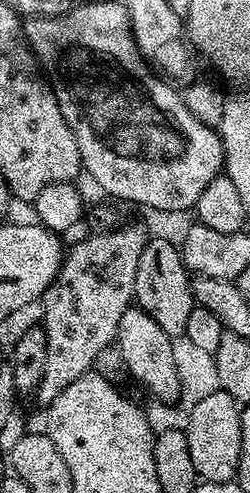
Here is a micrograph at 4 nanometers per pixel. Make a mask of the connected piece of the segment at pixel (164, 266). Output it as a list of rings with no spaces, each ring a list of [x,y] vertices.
[[[151,235],[144,246],[144,254],[140,254],[140,266],[136,270],[136,286],[134,300],[137,307],[152,318],[156,318],[160,330],[172,338],[185,337],[188,326],[188,314],[196,307],[194,295],[190,289],[191,273],[187,272],[182,261],[182,250],[177,243],[165,240],[162,236]]]

